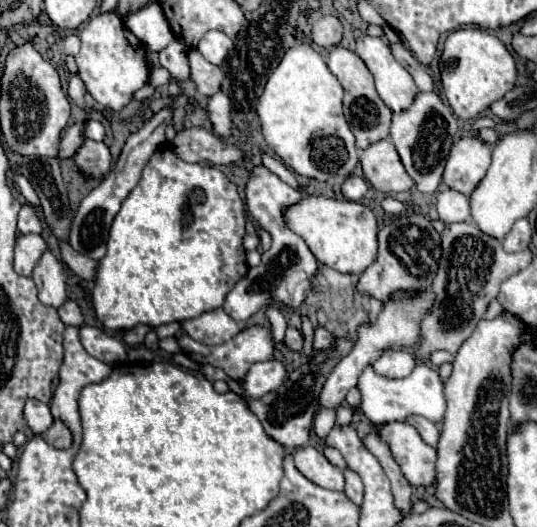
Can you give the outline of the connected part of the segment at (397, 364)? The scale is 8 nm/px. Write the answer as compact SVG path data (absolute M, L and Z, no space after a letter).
M387 349L379 355L379 359L373 363L375 371L385 377L407 377L415 369L415 359L411 353L403 349Z

